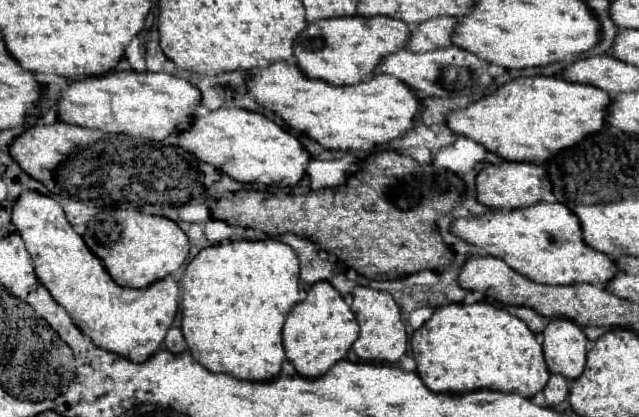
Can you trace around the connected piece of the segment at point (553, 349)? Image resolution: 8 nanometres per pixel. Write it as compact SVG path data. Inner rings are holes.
M552 318L542 330L542 358L550 374L564 378L582 376L586 364L587 337L574 322Z

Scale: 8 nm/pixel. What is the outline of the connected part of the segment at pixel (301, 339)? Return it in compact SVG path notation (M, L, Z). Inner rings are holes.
M318 282L308 292L306 302L298 302L284 324L284 350L302 378L320 378L332 370L338 360L344 360L350 346L358 340L360 328L354 322L346 302L334 292L328 282Z

